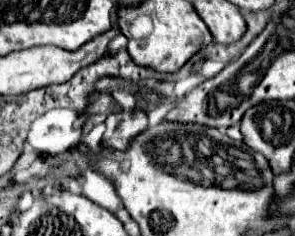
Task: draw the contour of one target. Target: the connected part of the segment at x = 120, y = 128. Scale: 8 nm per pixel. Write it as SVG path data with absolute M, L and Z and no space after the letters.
M135 110L133 114L115 112L105 120L105 124L107 132L103 136L103 146L123 152L129 148L131 140L147 128L147 116L141 110Z

